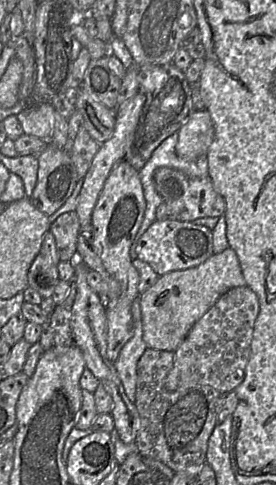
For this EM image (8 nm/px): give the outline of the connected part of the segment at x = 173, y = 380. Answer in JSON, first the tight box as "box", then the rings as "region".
{"box":[164,286,259,394],"region":[[[248,286],[232,288],[223,294],[194,324],[174,352],[174,365],[165,379],[164,388],[173,392],[193,386],[210,386],[224,394],[234,391],[245,376],[259,311],[258,296]]]}

